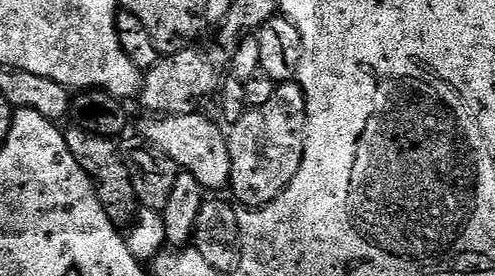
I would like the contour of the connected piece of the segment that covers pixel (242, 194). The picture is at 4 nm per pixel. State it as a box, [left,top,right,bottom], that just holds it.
[226,82,308,209]

